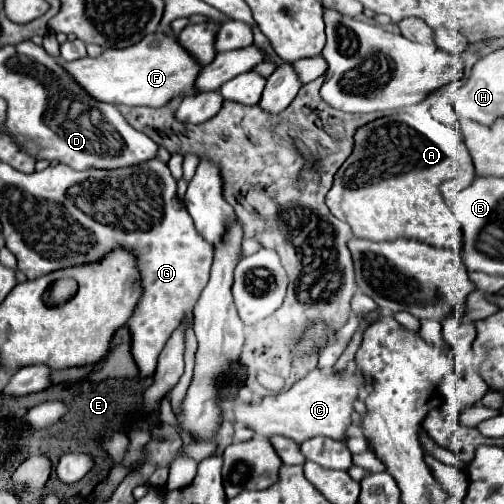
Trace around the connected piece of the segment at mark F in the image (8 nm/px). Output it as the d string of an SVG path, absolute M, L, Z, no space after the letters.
M161 31L143 37L139 43L127 49L105 49L95 59L85 57L73 63L63 63L63 67L97 101L145 107L161 107L175 99L193 95L195 77L203 69L193 59L193 55L179 43L177 35L165 35Z

